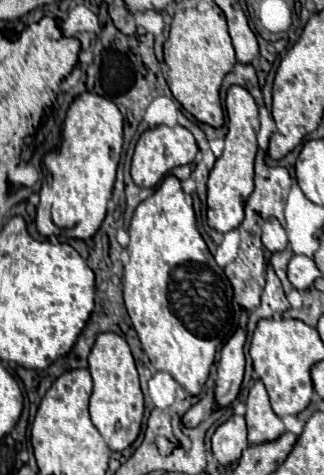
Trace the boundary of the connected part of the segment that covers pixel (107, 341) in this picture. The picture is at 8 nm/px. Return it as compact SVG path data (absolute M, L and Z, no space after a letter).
M99 334L89 354L89 372L93 376L93 394L89 404L91 420L111 450L125 450L137 440L145 412L139 374L129 344L119 334Z

